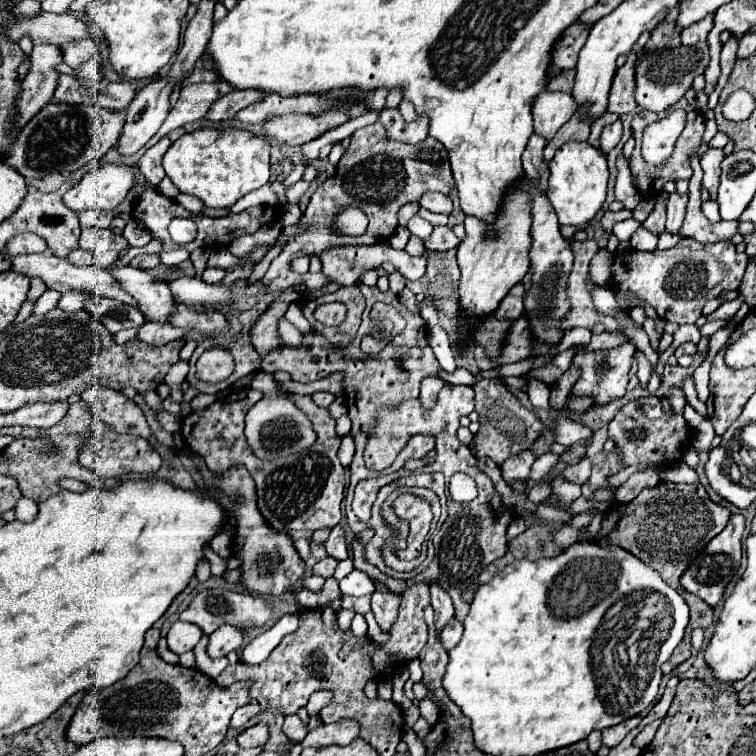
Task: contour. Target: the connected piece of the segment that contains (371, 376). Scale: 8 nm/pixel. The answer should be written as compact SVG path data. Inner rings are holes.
M360 286L360 292L364 292L364 298L366 298L364 322L362 322L362 326L360 326L354 342L350 342L350 344L346 344L346 346L334 346L334 344L330 344L330 342L328 342L322 334L318 334L318 332L306 332L300 346L280 344L278 348L274 348L274 350L268 352L266 356L260 356L254 348L250 348L250 342L230 340L230 342L224 342L224 344L222 344L222 338L218 338L218 336L208 336L208 338L204 338L204 340L196 346L196 350L194 350L192 358L190 358L190 374L188 374L188 382L190 382L194 388L198 388L198 390L204 392L204 394L218 394L220 390L230 388L230 386L232 386L238 378L242 378L242 376L248 376L248 374L254 374L254 372L260 372L260 370L262 370L262 372L272 372L272 366L274 366L274 370L284 370L284 372L288 372L294 382L302 382L302 384L314 382L314 380L320 380L320 378L326 378L326 376L330 376L330 374L334 374L334 372L342 372L342 374L344 374L342 384L344 384L344 392L346 392L348 416L350 416L350 420L352 420L350 436L354 438L354 444L356 444L354 462L352 462L352 466L350 466L345 510L348 526L350 526L352 532L356 532L356 534L368 528L366 522L360 522L360 520L356 518L356 514L352 512L351 502L356 484L358 484L360 480L364 480L364 478L374 478L382 476L382 474L387 475L396 472L396 470L404 468L404 464L406 464L410 458L412 458L412 460L420 460L420 458L424 458L424 456L434 448L434 436L432 436L432 434L416 434L416 436L412 436L412 438L408 440L408 444L404 446L404 450L398 454L396 462L390 467L381 472L370 472L370 470L366 470L366 468L364 468L364 460L362 460L362 452L364 452L368 428L374 424L374 416L376 416L378 408L380 408L380 406L396 406L396 404L400 404L400 402L404 402L404 400L408 400L408 398L418 398L418 396L420 396L420 382L422 382L424 378L428 378L428 376L440 378L440 370L442 370L440 364L438 364L438 360L436 360L436 356L434 356L434 352L432 352L432 348L430 348L430 344L428 344L428 326L426 326L426 322L424 322L420 316L412 314L406 306L402 306L400 300L398 300L398 296L392 294L390 290L388 290L388 292L380 292L376 286L372 286L372 288L370 288L370 286ZM378 300L380 300L380 302L386 302L386 304L392 304L392 306L396 306L396 308L400 310L400 314L402 314L404 320L406 320L406 330L404 330L400 336L396 336L380 354L374 354L374 356L372 356L372 354L364 354L364 352L360 350L360 340L362 340L362 338L366 336L366 332L368 332L366 314L370 314L372 306L374 306ZM218 344L222 344L224 348L228 348L228 350L232 352L234 362L236 362L236 368L234 368L234 372L232 372L226 380L216 382L216 384L206 384L206 382L202 382L202 380L196 378L196 368L194 368L194 366L196 366L198 356L200 356L204 350L208 350L208 348L212 348L212 346L218 346Z

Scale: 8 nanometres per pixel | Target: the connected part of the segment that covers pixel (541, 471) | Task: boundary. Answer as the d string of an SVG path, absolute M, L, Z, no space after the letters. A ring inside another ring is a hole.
M552 452L545 453L541 455L531 466L530 478L536 481L543 480L550 472L552 468L554 468L558 462L551 466L551 454Z

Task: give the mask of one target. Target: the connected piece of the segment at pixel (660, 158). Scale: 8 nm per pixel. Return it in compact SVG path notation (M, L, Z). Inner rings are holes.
M672 110L662 120L648 124L642 138L642 156L654 166L662 166L674 150L674 142L684 130L686 110Z

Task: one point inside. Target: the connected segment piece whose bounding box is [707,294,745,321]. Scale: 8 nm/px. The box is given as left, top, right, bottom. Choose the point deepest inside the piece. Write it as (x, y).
(727, 309)

